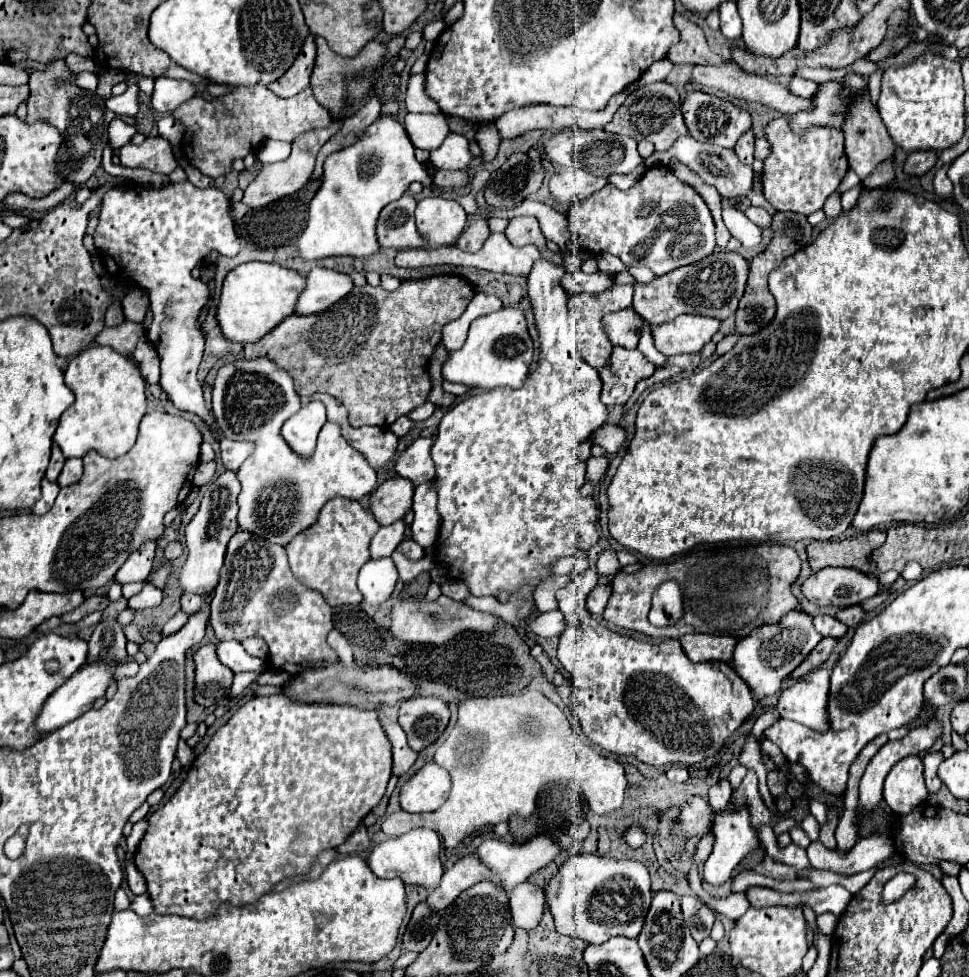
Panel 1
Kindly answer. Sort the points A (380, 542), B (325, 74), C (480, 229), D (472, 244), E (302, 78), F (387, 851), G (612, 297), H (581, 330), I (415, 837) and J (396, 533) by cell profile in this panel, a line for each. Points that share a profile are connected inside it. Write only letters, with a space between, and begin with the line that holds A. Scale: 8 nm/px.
A J
B
C D
E
F I
G H

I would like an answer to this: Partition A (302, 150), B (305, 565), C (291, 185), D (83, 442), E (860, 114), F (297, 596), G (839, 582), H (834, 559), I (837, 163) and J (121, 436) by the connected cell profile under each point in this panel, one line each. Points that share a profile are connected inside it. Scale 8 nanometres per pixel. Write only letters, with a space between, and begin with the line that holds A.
A C
B
D J
E
F
G
H
I

